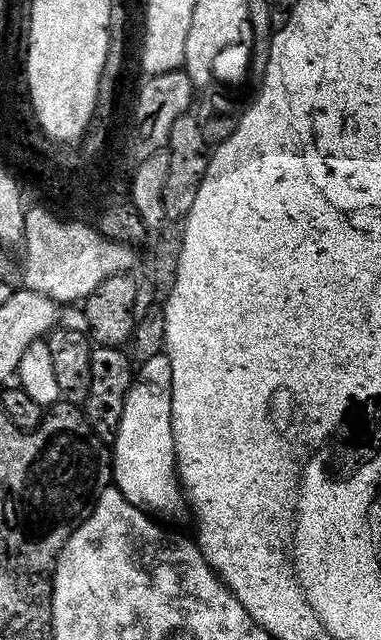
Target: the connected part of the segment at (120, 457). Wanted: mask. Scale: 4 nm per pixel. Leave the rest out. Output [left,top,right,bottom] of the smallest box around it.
[112,352,188,519]

